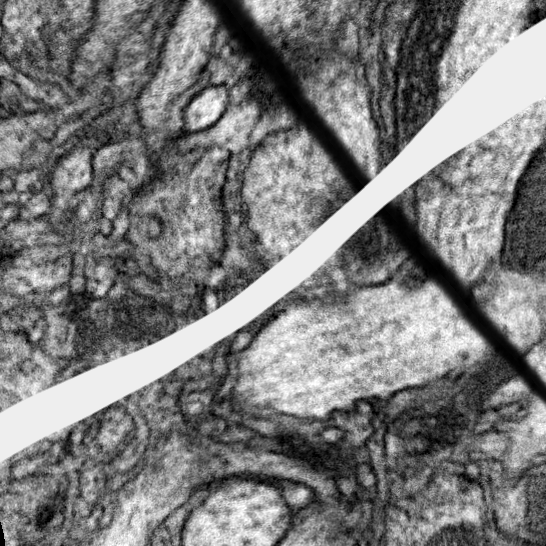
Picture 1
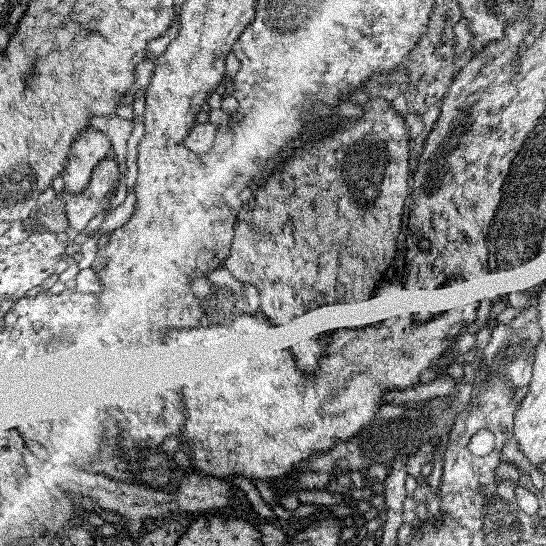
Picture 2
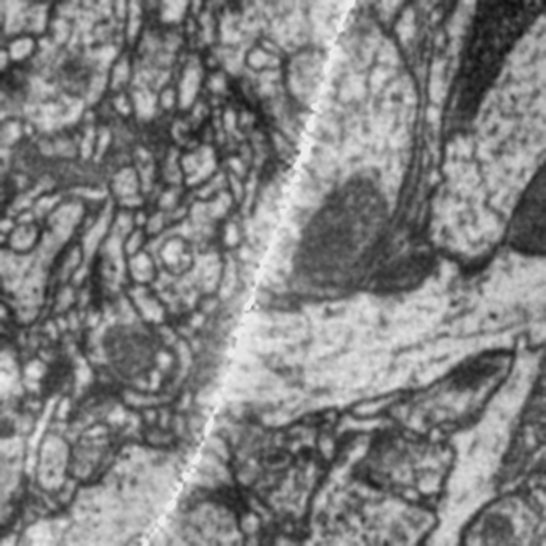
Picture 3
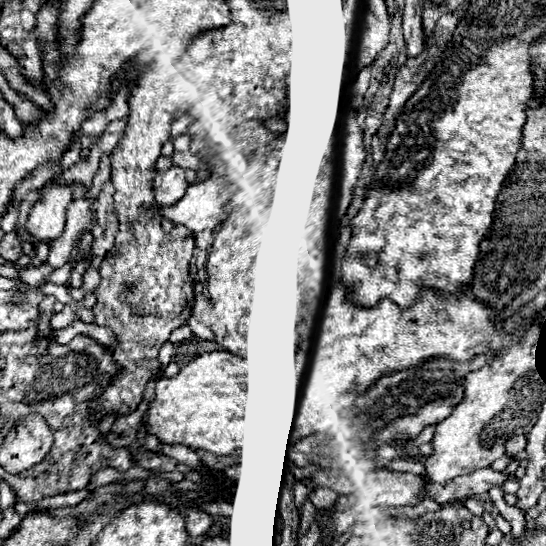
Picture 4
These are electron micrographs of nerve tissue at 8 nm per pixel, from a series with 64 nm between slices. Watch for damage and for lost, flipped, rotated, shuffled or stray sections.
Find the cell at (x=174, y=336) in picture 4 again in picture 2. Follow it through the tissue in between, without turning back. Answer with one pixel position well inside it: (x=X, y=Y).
(x=222, y=278)

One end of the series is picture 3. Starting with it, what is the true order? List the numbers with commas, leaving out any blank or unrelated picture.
3, 1, 4, 2

